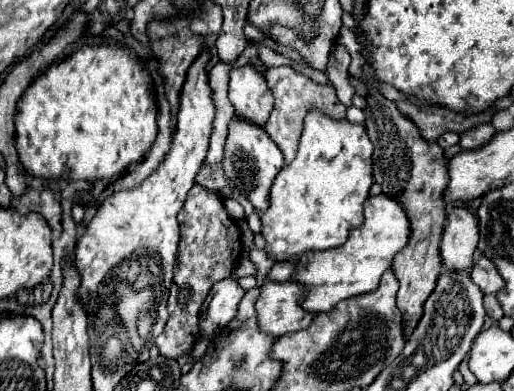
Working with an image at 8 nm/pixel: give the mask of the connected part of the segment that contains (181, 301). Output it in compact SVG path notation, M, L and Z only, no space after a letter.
M195 184L185 200L183 210L177 216L181 226L181 242L177 254L175 276L169 290L169 320L165 324L163 334L155 338L159 352L167 358L179 358L185 354L199 338L199 312L201 306L215 282L227 278L233 272L235 262L241 256L239 244L239 228L235 220L231 220L223 208L223 200L213 192L205 190L205 186Z

